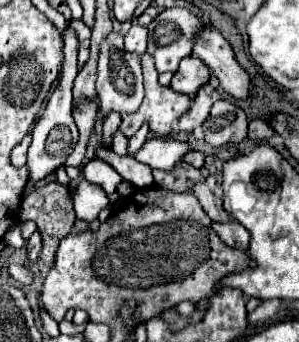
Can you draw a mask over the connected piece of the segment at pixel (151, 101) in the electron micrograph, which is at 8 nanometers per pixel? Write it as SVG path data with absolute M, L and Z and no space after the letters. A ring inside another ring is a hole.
M150 54L142 56L142 70L144 70L144 86L146 86L144 102L136 114L122 114L120 130L124 136L132 138L138 132L138 128L144 122L148 122L154 134L168 136L172 132L172 124L176 124L178 118L188 110L190 98L158 82L158 72L154 68Z

